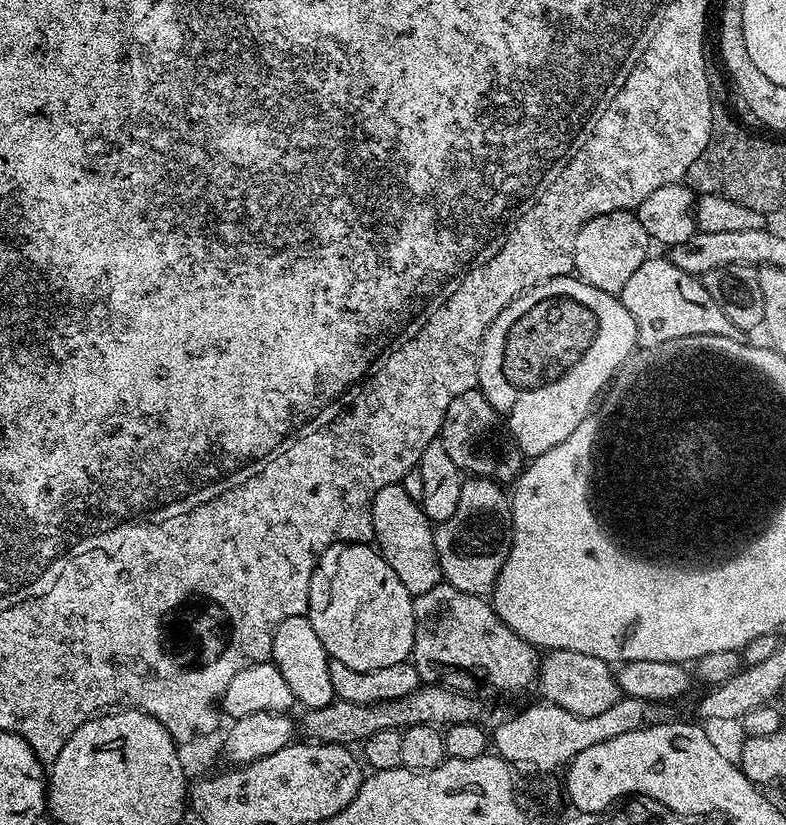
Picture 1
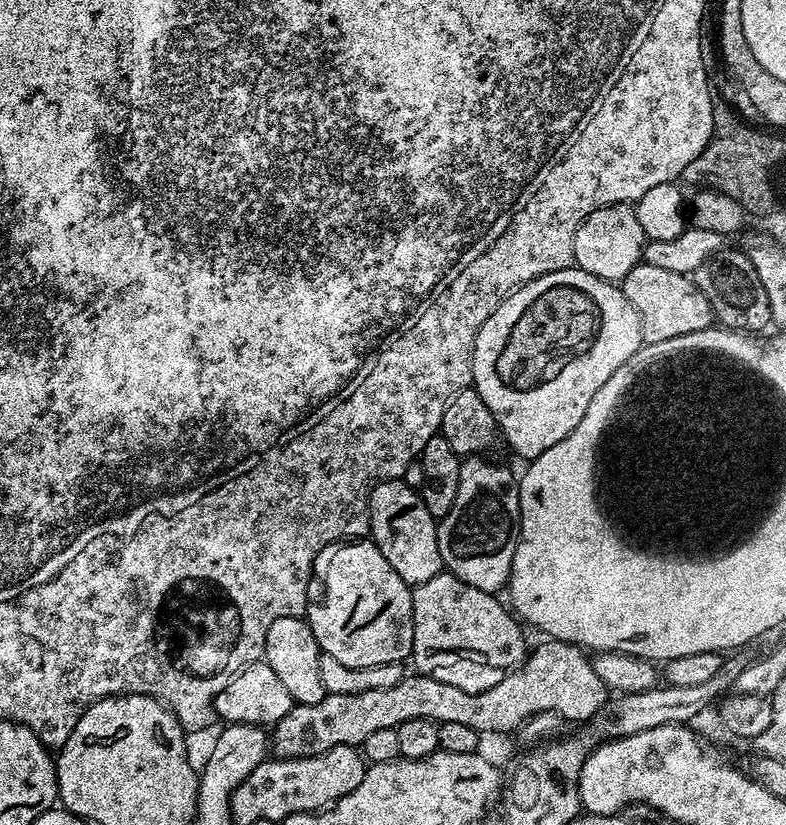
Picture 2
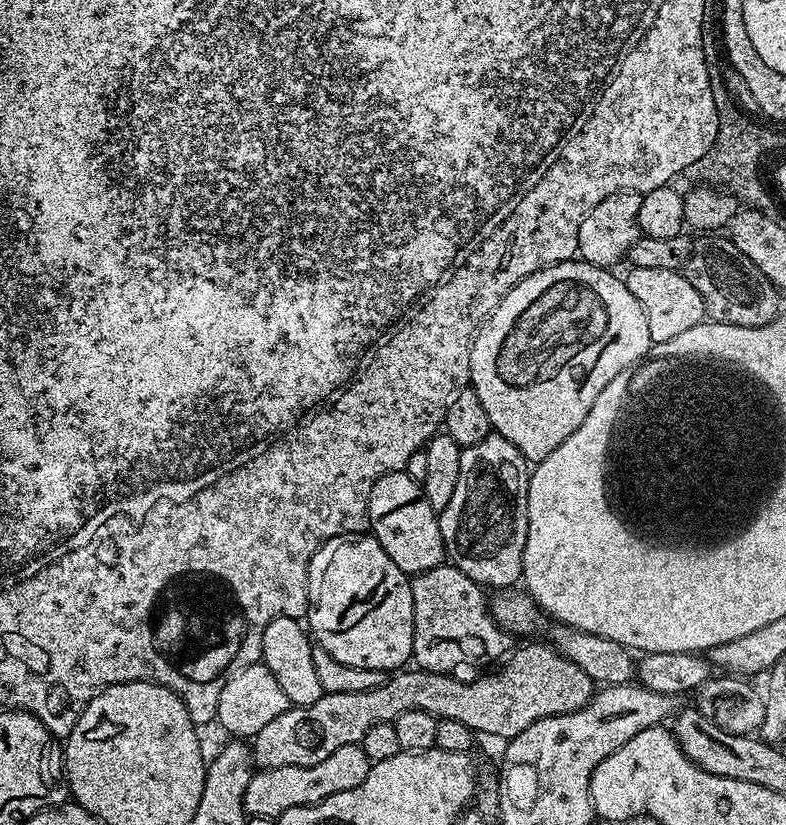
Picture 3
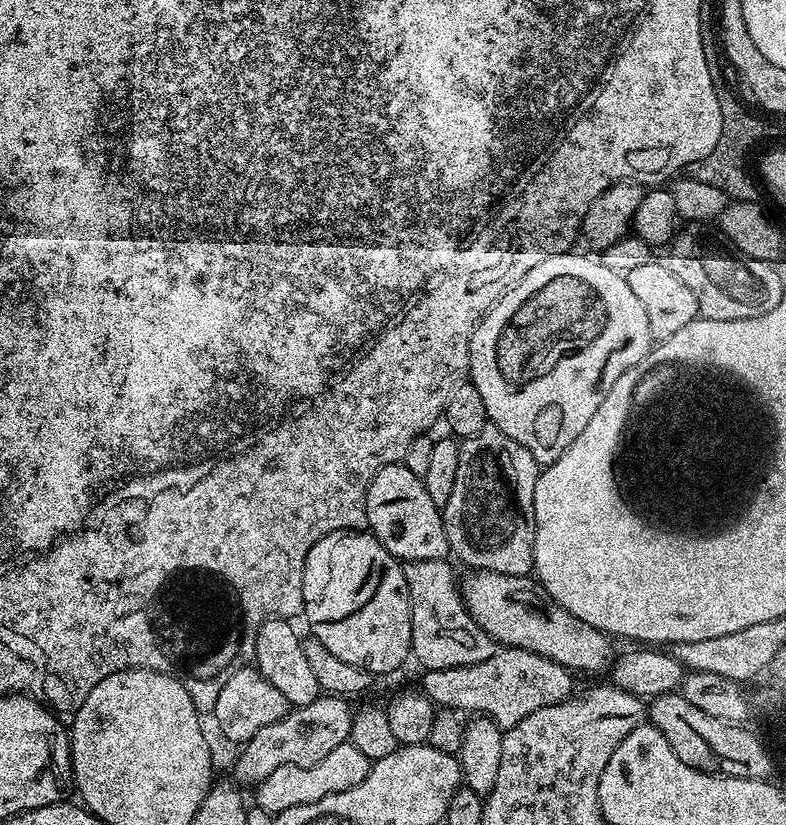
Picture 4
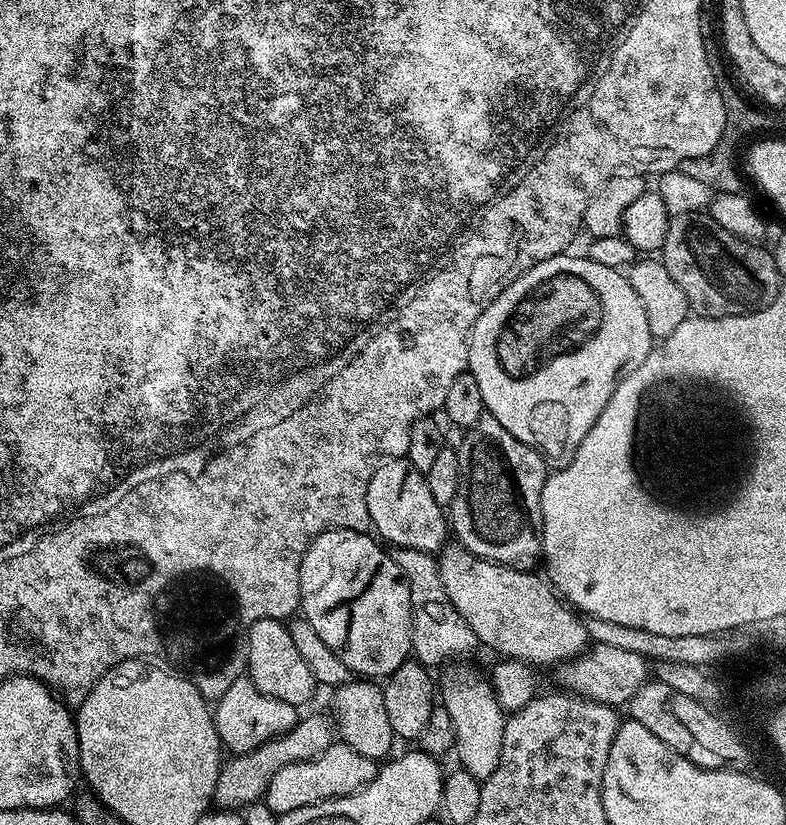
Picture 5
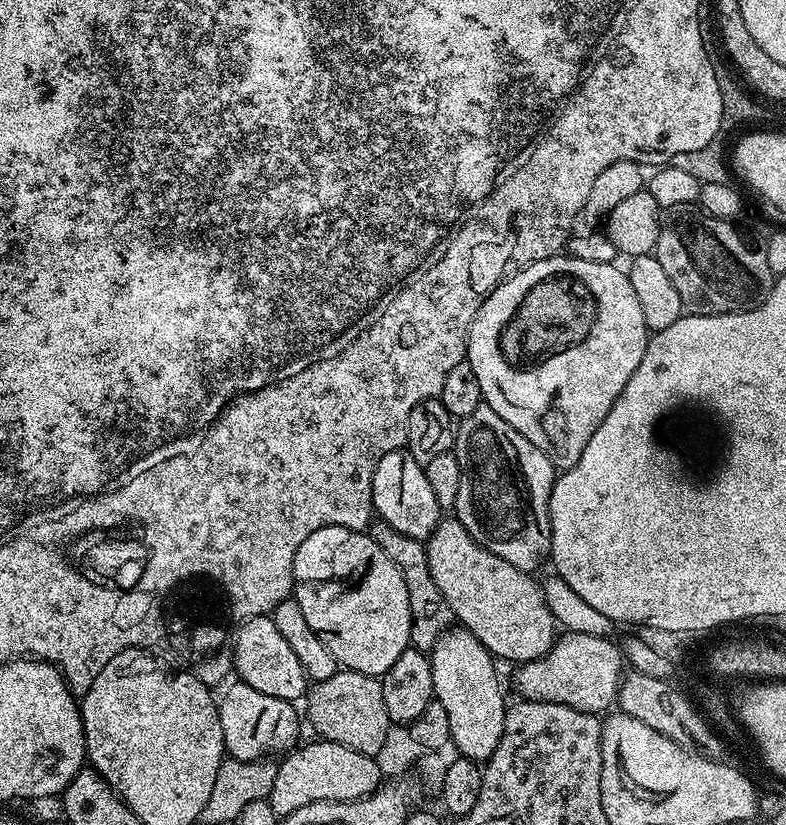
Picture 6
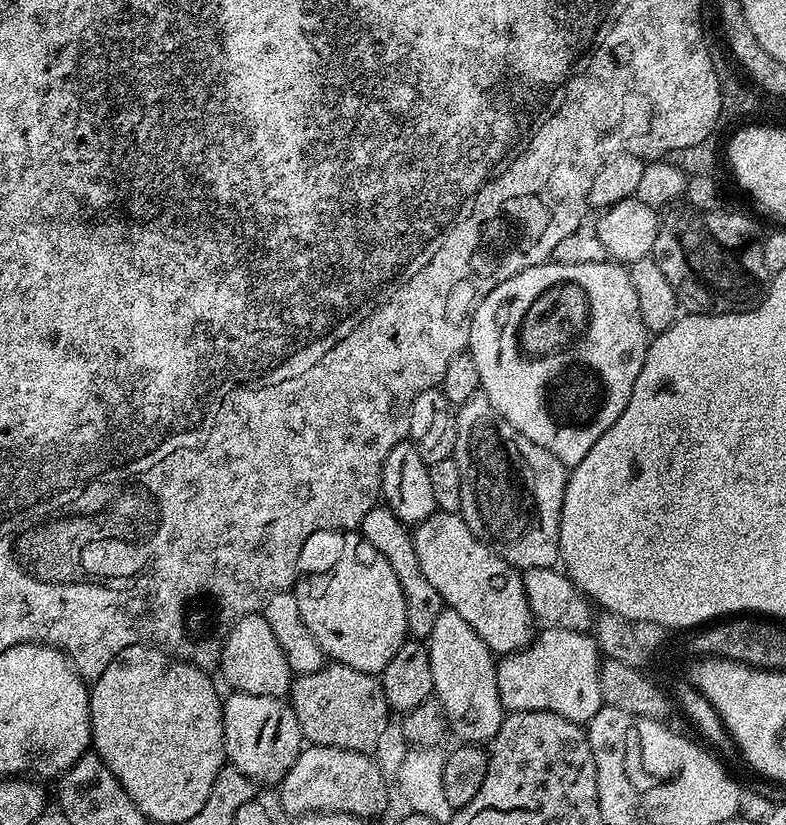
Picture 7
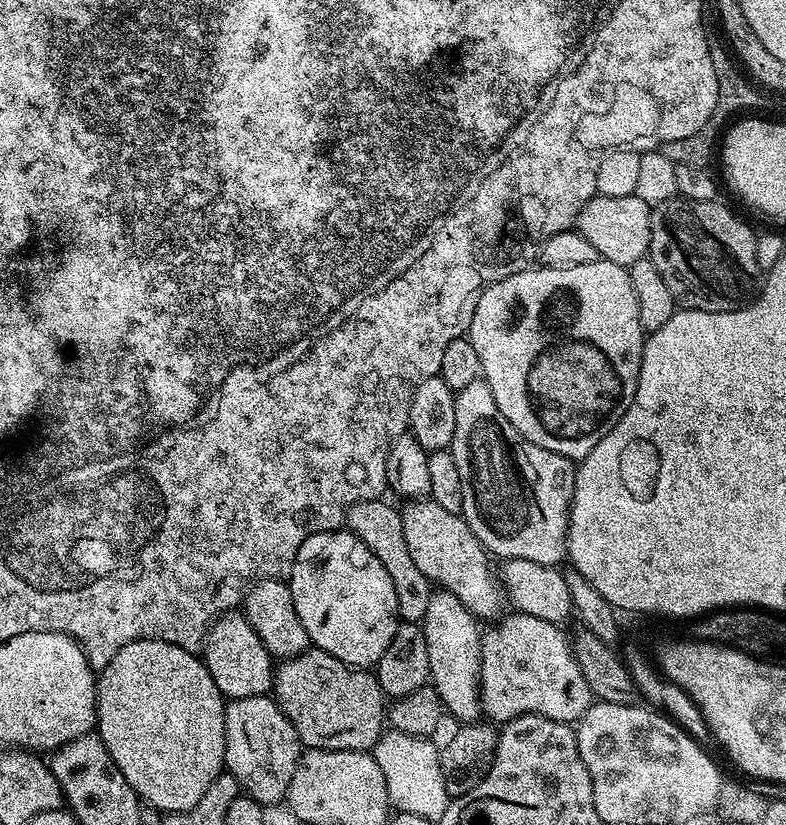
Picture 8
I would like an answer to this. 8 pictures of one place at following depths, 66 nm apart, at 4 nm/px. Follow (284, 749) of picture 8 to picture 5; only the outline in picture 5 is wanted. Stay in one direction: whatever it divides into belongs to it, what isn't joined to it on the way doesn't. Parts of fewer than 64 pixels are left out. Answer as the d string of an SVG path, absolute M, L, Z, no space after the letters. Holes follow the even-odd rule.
M241 678L215 701L214 719L221 745L227 751L229 748L229 753L247 754L262 746L262 742L270 742L275 736L289 732L297 722L298 708L290 702L270 698L270 694L262 694L262 690L258 690L258 686L254 686L251 680Z

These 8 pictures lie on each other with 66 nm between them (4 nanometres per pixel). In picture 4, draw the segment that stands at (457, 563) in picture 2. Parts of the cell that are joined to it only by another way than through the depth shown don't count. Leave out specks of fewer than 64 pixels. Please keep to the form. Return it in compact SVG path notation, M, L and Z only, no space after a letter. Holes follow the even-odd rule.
M494 427L483 428L478 434L467 437L460 444L460 453L458 454L458 478L454 481L454 494L450 494L450 502L446 502L446 506L442 510L442 515L444 518L444 529L446 530L446 538L448 539L448 546L451 552L451 555L454 557L457 556L462 563L465 564L465 569L475 570L478 568L485 568L491 572L497 572L498 574L510 574L511 576L527 576L533 571L532 559L534 558L534 534L536 533L536 523L534 522L534 486L536 485L536 480L539 478L542 471L541 465L537 464L536 460L530 454L530 450L526 450L526 446L522 446L518 442L514 442L514 438L506 438L506 434L502 434L498 429Z

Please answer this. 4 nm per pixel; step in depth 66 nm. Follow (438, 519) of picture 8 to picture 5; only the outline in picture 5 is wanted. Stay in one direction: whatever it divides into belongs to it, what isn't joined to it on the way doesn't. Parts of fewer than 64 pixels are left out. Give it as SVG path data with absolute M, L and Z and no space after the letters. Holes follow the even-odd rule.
M452 542L439 553L438 563L442 586L446 586L446 598L454 602L454 610L466 618L466 626L474 630L477 641L497 652L497 657L510 660L523 660L526 664L559 666L566 660L581 656L589 647L588 631L584 620L573 612L567 603L554 591L551 583L543 575L535 576L535 571L520 572L507 568L495 560L484 560L470 550Z

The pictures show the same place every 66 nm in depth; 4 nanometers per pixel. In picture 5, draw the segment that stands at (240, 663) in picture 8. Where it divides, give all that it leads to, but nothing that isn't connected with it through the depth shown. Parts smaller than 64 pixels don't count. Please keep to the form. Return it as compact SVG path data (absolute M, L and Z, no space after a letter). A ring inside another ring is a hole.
M262 618L251 621L246 637L246 676L262 690L262 694L297 706L303 706L318 691L314 674L310 674L310 666L306 666L302 654L298 654L288 624L283 620Z

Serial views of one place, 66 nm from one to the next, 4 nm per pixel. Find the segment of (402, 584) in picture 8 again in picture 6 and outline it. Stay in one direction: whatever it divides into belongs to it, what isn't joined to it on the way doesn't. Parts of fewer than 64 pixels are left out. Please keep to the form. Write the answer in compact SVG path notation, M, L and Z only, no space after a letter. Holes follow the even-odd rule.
M383 522L373 523L370 528L370 535L373 540L378 542L378 546L382 546L384 553L404 571L406 590L410 594L411 647L418 649L420 652L431 653L440 636L453 627L454 617L450 606L442 598L438 586L434 586L434 578L430 578L427 547L421 541L398 534L398 530L394 530Z

